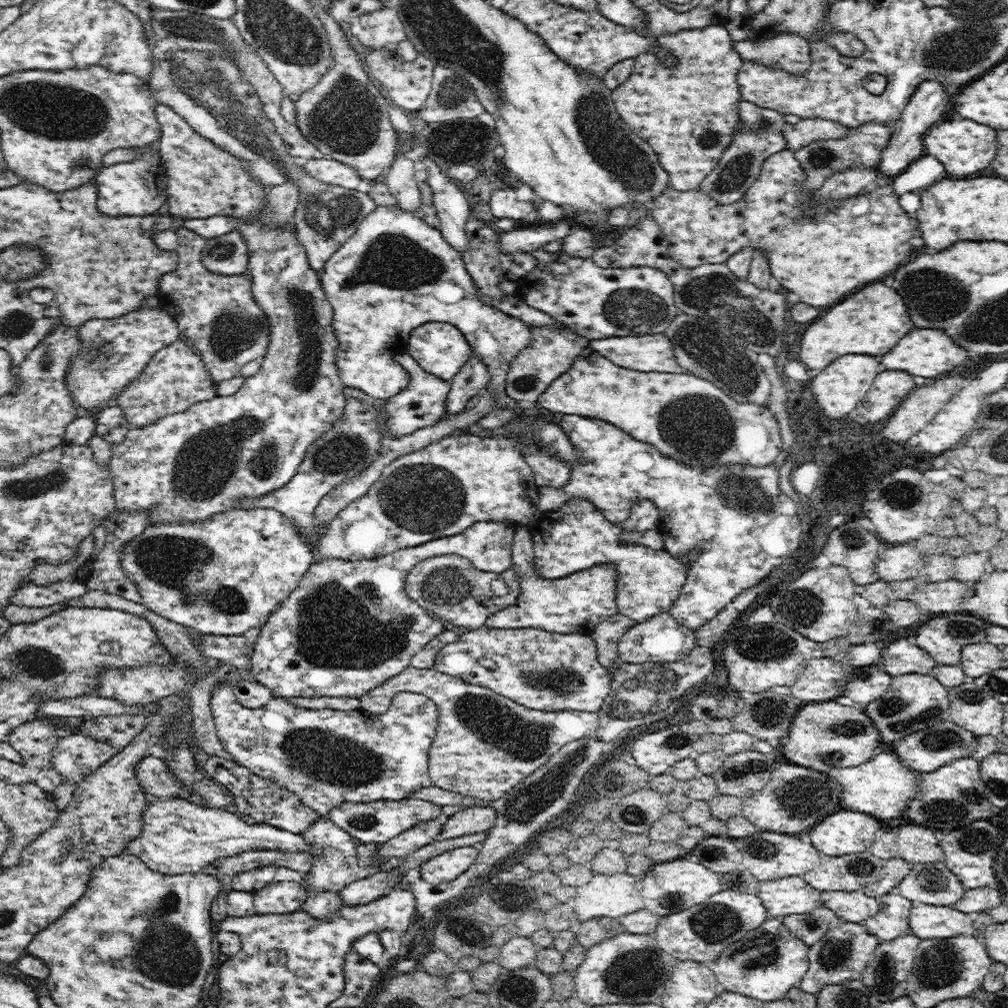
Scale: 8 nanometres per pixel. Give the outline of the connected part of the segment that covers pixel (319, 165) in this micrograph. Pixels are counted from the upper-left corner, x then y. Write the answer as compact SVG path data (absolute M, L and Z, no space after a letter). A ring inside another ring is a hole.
M332 158L307 159L301 164L308 175L312 175L325 184L351 190L357 190L360 186L360 175L351 166Z

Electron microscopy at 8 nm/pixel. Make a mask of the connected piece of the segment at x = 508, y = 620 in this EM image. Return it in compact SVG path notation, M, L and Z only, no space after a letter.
M529 526L516 528L511 548L512 567L521 591L514 603L486 620L486 627L499 629L536 628L560 634L591 635L601 622L617 613L617 574L613 564L596 564L588 570L568 574L564 578L542 578L533 569L533 541Z

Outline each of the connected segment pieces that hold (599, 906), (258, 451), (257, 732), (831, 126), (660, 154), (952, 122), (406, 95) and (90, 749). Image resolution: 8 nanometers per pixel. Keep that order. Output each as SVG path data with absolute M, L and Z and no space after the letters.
M626 871L612 875L594 873L590 882L577 890L574 902L580 923L598 917L620 919L646 906L642 887Z
M157 103L155 108L155 115L157 121L161 124L161 136L158 140L158 155L165 164L165 174L168 175L167 180L167 202L169 204L169 213L171 216L182 216L184 219L193 218L208 218L214 215L226 215L236 219L236 231L244 237L246 247L248 247L248 268L247 272L252 277L252 295L256 299L256 303L268 317L270 321L270 342L266 346L266 354L263 356L263 361L260 370L245 379L244 384L240 390L232 396L216 396L213 400L197 403L190 406L187 410L177 414L170 414L165 418L160 418L160 421L146 426L145 428L130 427L126 437L122 442L112 445L112 454L110 454L110 475L112 475L112 482L114 483L114 500L116 501L115 509L117 512L138 512L144 511L148 513L151 519L149 526L156 526L156 524L186 524L190 522L204 522L208 517L214 516L219 512L224 512L226 509L239 508L236 501L241 498L255 499L264 497L270 492L281 489L285 484L288 484L292 477L298 472L300 464L308 451L308 446L314 444L316 438L323 436L343 415L344 408L347 404L346 396L344 395L345 386L339 379L336 353L338 352L339 342L337 341L333 326L333 308L327 299L324 292L321 280L318 273L310 267L307 259L305 248L300 244L297 239L297 231L295 227L290 224L286 226L268 226L263 222L261 214L267 205L267 188L260 185L257 180L252 178L249 171L249 164L245 160L236 158L234 154L230 154L227 150L216 146L211 140L200 136L183 118L174 112L169 106Z
M217 683L210 700L213 721L224 750L240 766L278 783L313 808L320 816L343 802L404 800L410 792L433 784L429 775L428 753L438 726L438 707L423 694L399 692L386 712L370 713L360 709L305 709L292 705L284 697L274 698L263 710L244 708L235 697L233 687Z
M804 118L796 124L784 124L782 133L786 137L786 148L796 152L810 142L824 139L842 139L848 130L847 126L839 122L824 120L823 118Z
M710 25L704 26L703 29L680 30L680 32L676 32L676 34L665 34L664 32L657 40L658 44L656 44L656 48L660 47L666 49L666 51L670 51L670 53L676 57L675 65L662 65L662 63L658 61L658 58L656 58L657 54L655 54L655 52L640 54L639 59L635 61L632 74L628 77L628 80L626 80L624 84L617 86L612 91L611 97L614 99L616 111L618 111L618 114L622 117L622 121L632 129L632 132L646 140L654 149L658 161L660 161L660 165L662 165L664 170L668 171L670 187L677 193L688 192L688 190L694 190L694 188L698 187L704 178L712 172L712 169L716 168L721 154L728 148L729 144L732 144L733 134L739 129L739 104L741 98L740 87L738 87L738 83L736 82L736 76L738 76L738 72L740 72L743 58L740 57L740 54L737 54L735 48L733 48L733 40L725 25Z
M958 117L940 120L924 134L923 143L926 154L936 156L946 166L946 172L956 178L970 178L988 168L998 148L996 132L990 126L982 126L972 120L958 120Z
M386 48L373 49L368 55L363 56L363 61L372 79L394 106L400 107L405 112L419 112L424 106L431 93L433 72L437 65L435 62L420 54L414 62L408 62Z
M71 731L69 737L59 738L58 744L54 746L52 752L52 764L60 776L62 784L57 786L50 794L58 810L64 810L69 802L72 802L74 793L76 792L79 782L82 782L89 774L98 770L109 758L114 754L114 747L110 743L105 743L93 738L84 736L80 732Z

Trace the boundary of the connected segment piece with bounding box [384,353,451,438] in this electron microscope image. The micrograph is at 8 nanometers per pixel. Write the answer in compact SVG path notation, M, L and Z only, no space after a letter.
M410 353L399 354L395 356L395 359L408 371L410 382L405 390L392 396L392 398L388 398L384 404L384 414L388 418L385 433L391 437L400 438L413 434L420 428L434 426L436 422L440 422L440 418L448 416L446 402L448 402L451 381L442 380L442 378L426 372Z

